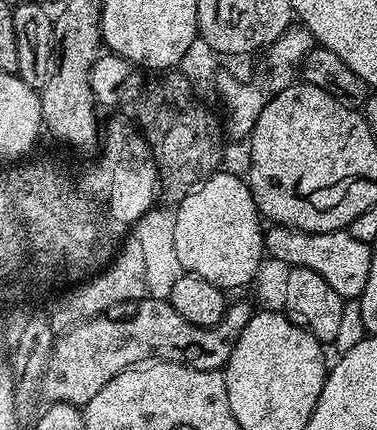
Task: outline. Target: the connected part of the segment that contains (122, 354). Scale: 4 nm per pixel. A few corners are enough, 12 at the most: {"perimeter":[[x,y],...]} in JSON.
{"perimeter":[[144,299],[60,333],[41,396],[84,406],[123,370],[170,360],[224,369],[255,311],[215,326]]}

